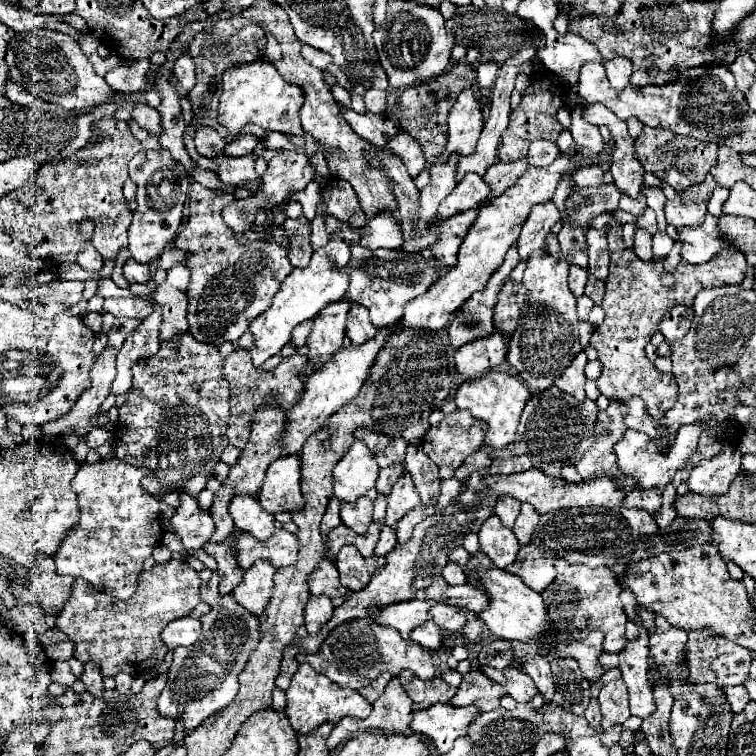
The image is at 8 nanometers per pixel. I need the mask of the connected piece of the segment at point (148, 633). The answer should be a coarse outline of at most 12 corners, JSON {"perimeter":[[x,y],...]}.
{"perimeter":[[172,559],[128,601],[76,579],[56,627],[102,675],[164,661],[160,631],[200,603]]}

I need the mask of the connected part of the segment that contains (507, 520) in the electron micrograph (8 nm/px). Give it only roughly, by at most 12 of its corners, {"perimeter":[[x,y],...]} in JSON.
{"perimeter":[[500,497],[496,515],[504,527],[512,527],[520,513],[520,501]]}

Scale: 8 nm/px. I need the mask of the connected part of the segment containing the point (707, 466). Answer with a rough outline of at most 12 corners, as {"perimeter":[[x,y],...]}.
{"perimeter":[[740,449],[700,461],[688,479],[698,495],[724,495],[740,473]]}

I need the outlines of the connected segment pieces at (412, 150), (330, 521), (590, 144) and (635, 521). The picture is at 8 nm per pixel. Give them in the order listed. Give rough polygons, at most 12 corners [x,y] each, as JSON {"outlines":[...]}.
{"outlines":[[[408,133],[386,149],[404,161],[410,177],[424,169],[422,149]],[[332,497],[322,519],[322,537],[338,525],[340,501]],[[582,107],[570,112],[576,151],[594,161],[604,147],[600,131],[582,119]],[[620,507],[628,525],[640,533],[656,533],[648,511]]]}

